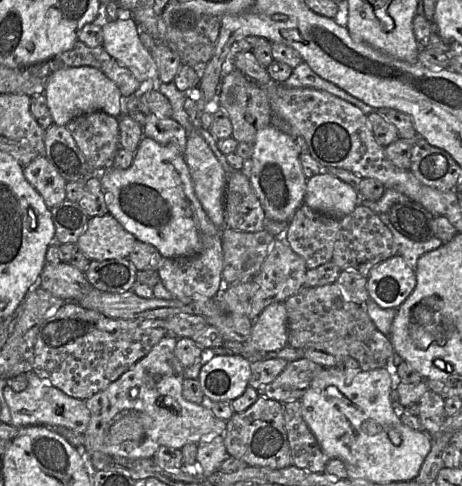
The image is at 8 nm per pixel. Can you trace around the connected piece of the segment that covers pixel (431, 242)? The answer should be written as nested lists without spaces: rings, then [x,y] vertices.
[[[380,213],[381,221],[391,231],[395,242],[398,245],[398,254],[401,255],[406,263],[416,269],[419,258],[425,253],[439,248],[444,243],[437,237],[431,237],[426,241],[414,241],[402,235],[390,222],[387,213]]]

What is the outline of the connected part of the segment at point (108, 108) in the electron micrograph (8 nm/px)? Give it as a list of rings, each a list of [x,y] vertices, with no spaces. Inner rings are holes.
[[[91,66],[69,67],[55,71],[48,78],[43,94],[53,123],[59,126],[66,126],[75,117],[93,111],[103,111],[114,117],[118,117],[121,112],[126,115],[125,97],[122,96],[118,86],[102,71]]]

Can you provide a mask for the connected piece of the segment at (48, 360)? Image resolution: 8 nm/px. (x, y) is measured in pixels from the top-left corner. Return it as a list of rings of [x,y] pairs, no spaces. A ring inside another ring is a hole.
[[[66,303],[39,325],[32,371],[66,395],[85,401],[116,381],[168,335],[164,319],[113,319]]]

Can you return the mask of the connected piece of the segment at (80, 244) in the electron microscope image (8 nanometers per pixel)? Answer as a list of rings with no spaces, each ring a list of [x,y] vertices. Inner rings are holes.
[[[110,213],[88,219],[76,245],[90,260],[128,258],[137,239]]]

